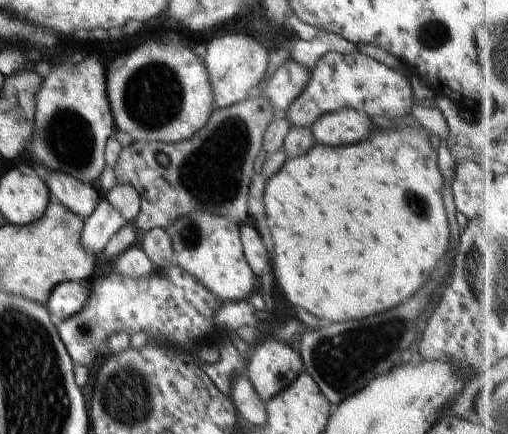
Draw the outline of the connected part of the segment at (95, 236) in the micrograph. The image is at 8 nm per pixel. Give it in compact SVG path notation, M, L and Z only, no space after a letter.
M101 200L93 213L86 217L80 235L81 243L96 257L112 235L126 224L126 217L107 200Z

